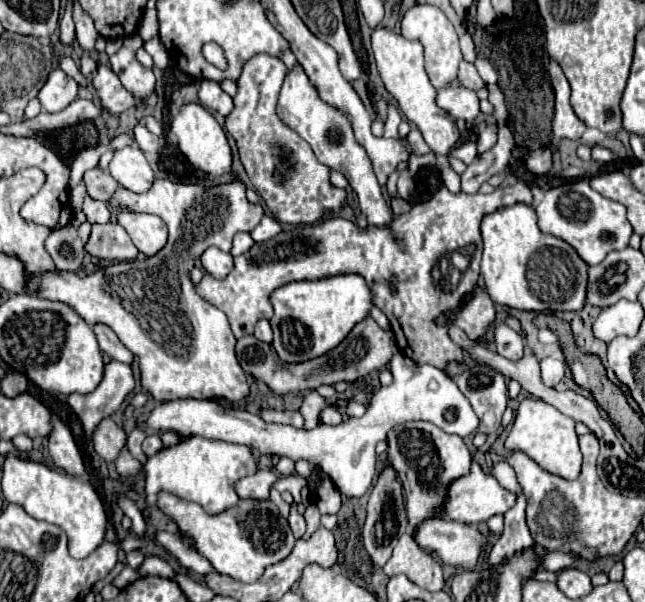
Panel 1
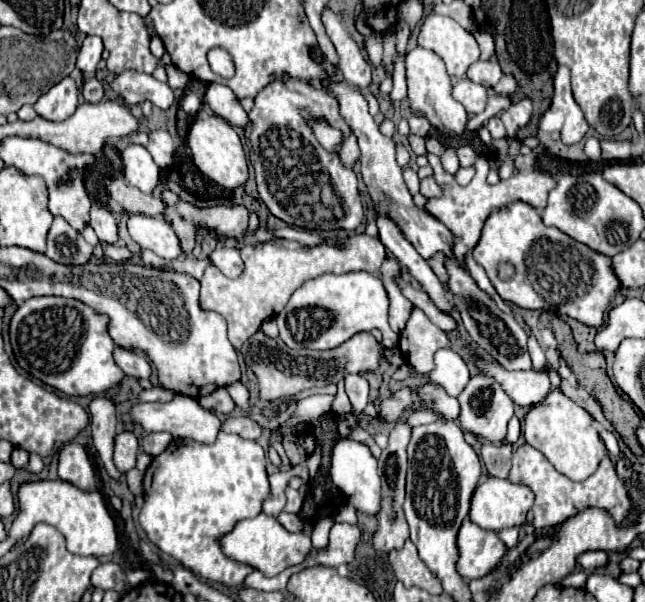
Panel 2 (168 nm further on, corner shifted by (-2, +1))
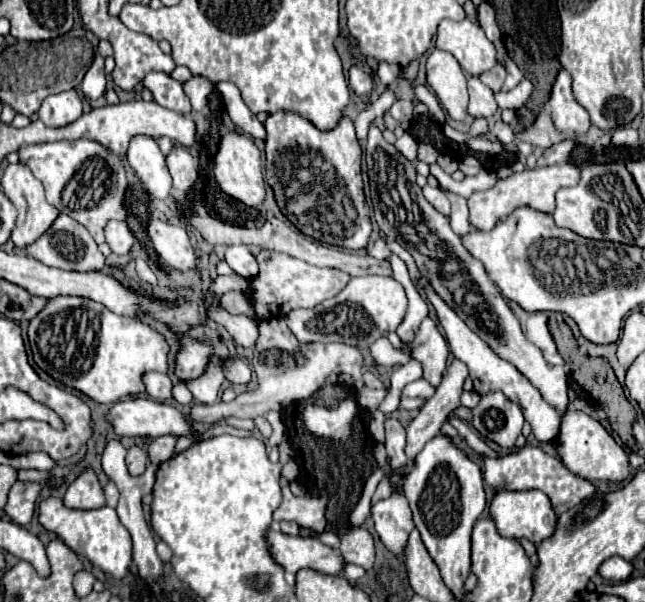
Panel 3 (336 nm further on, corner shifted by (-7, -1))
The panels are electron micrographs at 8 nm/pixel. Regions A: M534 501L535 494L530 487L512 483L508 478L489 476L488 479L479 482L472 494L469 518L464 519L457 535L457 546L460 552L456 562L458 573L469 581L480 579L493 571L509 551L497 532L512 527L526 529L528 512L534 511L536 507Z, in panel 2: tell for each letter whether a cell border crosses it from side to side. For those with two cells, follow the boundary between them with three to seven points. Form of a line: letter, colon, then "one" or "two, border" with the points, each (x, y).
A: two, border (468, 518), (483, 528), (496, 532)

